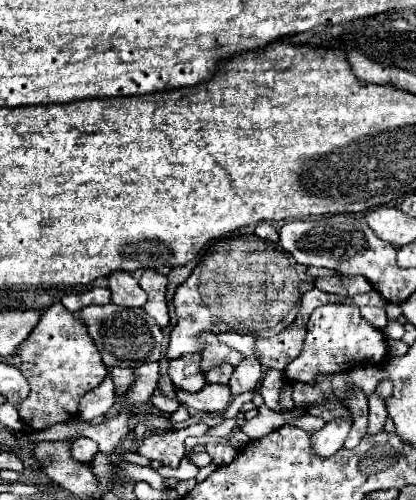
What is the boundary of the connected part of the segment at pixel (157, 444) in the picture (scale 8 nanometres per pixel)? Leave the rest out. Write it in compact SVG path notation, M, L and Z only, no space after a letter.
M198 423L170 434L152 434L142 442L138 454L148 460L158 460L166 468L178 468L184 458L184 438L192 434L204 435L207 431L206 424Z

